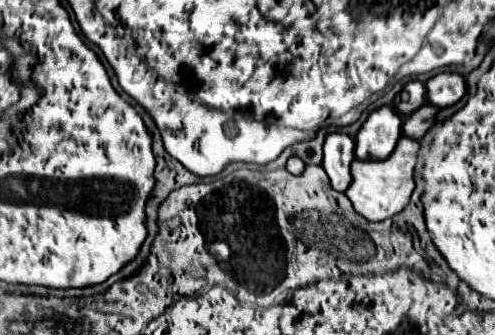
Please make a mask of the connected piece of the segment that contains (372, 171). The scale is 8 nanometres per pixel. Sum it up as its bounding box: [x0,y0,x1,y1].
[344,136,420,222]

